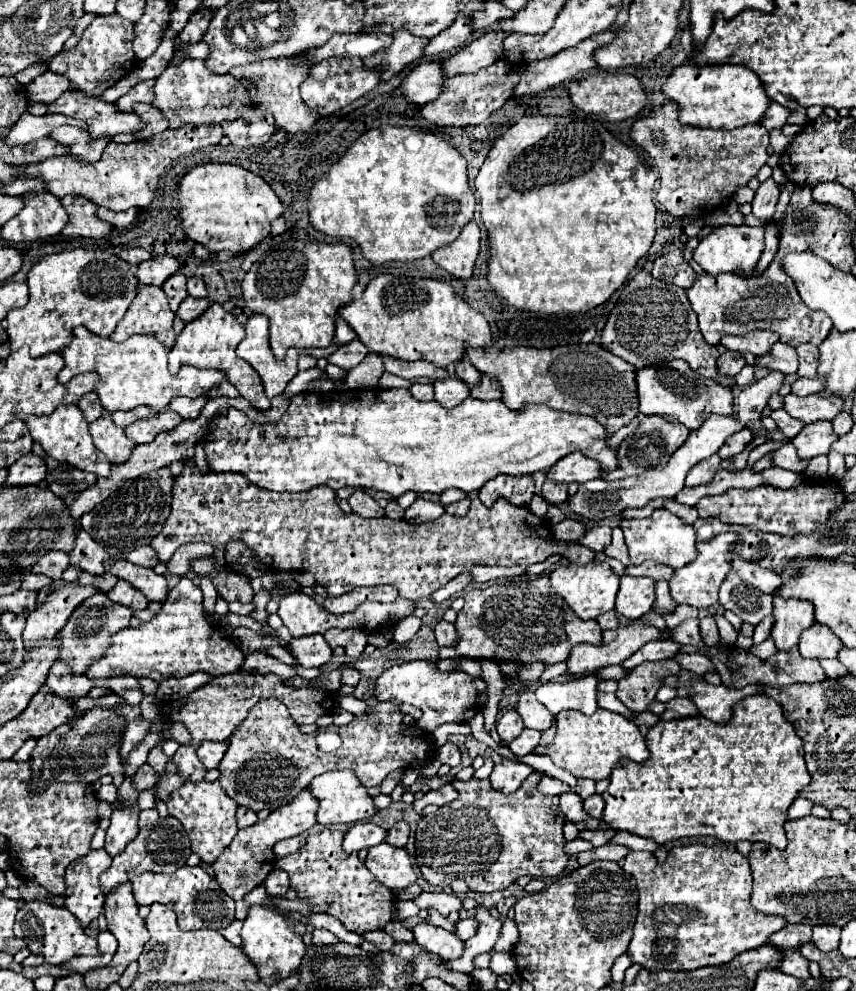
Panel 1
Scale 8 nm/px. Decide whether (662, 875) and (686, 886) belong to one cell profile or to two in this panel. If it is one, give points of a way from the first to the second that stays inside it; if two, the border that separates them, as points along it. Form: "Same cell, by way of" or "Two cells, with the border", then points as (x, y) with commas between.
Same cell, by way of (679, 898)

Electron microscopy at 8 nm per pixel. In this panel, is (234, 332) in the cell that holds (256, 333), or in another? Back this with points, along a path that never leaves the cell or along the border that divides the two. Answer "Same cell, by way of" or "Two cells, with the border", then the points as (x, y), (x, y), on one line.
Two cells, with the border (245, 326), (246, 336), (239, 342), (236, 353), (239, 358), (243, 358), (243, 360), (246, 360), (255, 368), (256, 373), (263, 381), (264, 387)

